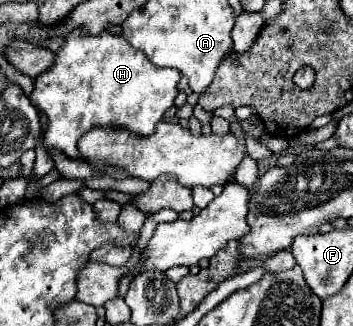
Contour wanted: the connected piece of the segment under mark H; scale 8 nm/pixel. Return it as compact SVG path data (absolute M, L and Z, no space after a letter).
M73 30L57 50L53 66L35 78L31 102L47 114L43 146L61 150L69 158L79 158L77 140L95 124L121 126L143 136L153 134L157 122L179 94L177 82L181 76L177 68L159 68L151 64L123 34L103 32L91 36Z

